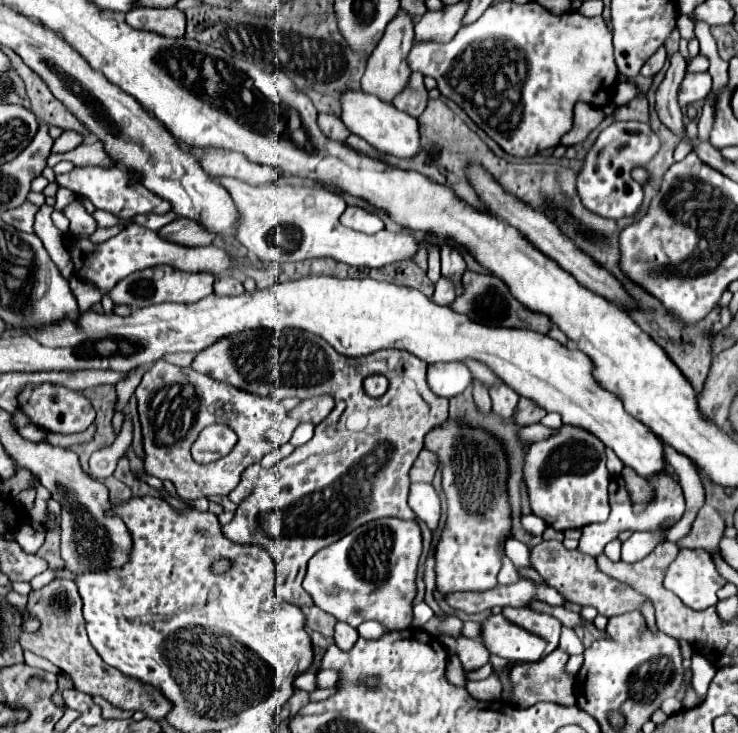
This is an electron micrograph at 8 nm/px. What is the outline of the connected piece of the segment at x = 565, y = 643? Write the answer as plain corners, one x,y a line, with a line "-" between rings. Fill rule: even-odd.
562,628
562,634
560,634
560,644
558,644
560,650
564,650
566,654
582,654
584,652
584,646
582,646
582,640
576,636
576,632
572,628

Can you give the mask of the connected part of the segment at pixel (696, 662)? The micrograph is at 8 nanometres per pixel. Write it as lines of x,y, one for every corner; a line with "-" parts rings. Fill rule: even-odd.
694,652
694,656
692,656
692,686
694,686
694,690
696,690
696,694
700,696
706,696
706,690
708,690
708,684
710,684
710,680
714,678
714,674
716,674
716,668
710,664
710,662
706,662
706,660
702,660
702,656
698,654
698,652

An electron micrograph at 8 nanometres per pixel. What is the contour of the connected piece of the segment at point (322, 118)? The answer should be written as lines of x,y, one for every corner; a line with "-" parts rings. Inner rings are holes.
320,114
318,116
318,126
322,128
322,132
332,138
332,140
346,140
350,136
350,130
344,126
344,122
336,116
328,116
328,114

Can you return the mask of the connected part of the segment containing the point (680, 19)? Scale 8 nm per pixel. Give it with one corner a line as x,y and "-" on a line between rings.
676,14
676,28
678,28
678,32
680,32
680,36
686,40
686,42
690,42
690,40
694,40
696,38
696,34
694,34
694,22
686,16
686,14

